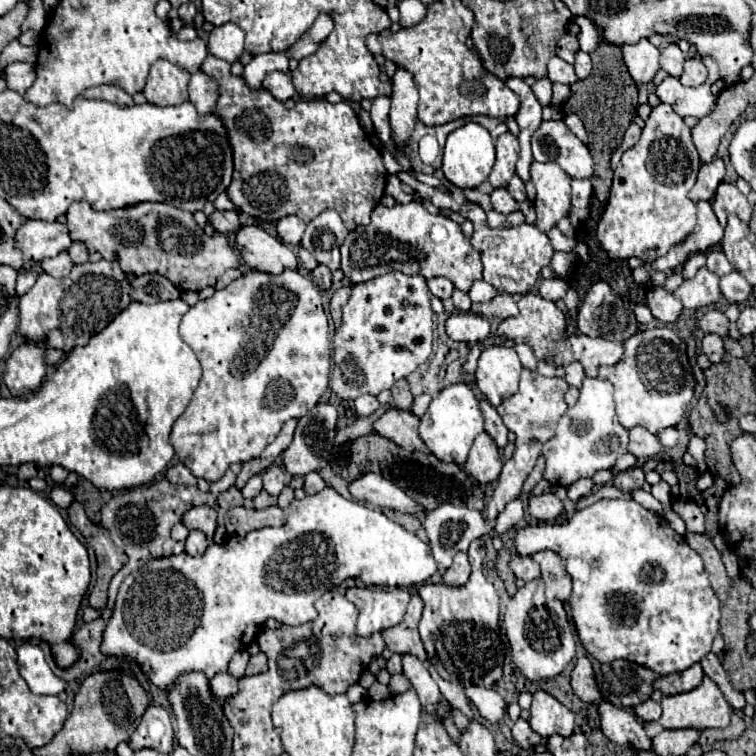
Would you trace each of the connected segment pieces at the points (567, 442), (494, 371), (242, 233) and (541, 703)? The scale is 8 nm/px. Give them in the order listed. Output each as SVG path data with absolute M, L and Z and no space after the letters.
M585 378L577 404L563 414L561 426L557 426L555 436L543 446L543 478L549 480L553 486L565 488L579 478L591 478L597 470L611 468L615 460L627 452L627 442L629 432L619 424L615 414L613 384L599 378Z
M507 346L485 348L479 356L477 366L477 388L497 408L505 398L513 396L519 386L519 374L523 366L517 358L517 352Z
M241 226L235 232L235 248L247 266L261 272L281 274L285 268L297 268L295 254L259 226Z
M537 690L533 694L529 724L543 738L549 738L553 734L571 736L575 728L575 716L551 694L547 694L545 690Z

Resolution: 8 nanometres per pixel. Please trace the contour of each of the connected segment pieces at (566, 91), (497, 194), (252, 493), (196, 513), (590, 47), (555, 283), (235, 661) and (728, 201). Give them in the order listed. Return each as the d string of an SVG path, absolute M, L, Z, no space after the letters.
M554 83L551 103L561 106L563 102L568 100L570 93L570 86L562 83Z
M497 188L491 192L491 204L501 214L511 214L511 212L519 210L519 204L513 200L513 196L505 188Z
M251 476L251 478L247 480L247 484L241 488L243 498L245 498L247 502L251 502L261 490L263 490L263 486L261 486L261 476Z
M197 506L191 508L185 516L183 516L183 524L189 530L199 530L207 536L209 542L213 542L213 534L215 534L215 520L217 520L217 512L209 506Z
M575 18L575 22L581 26L579 32L579 44L583 52L593 52L597 48L597 44L603 40L599 34L599 28L589 20L589 18Z
M551 278L551 280L541 280L539 284L539 294L545 298L545 300L559 300L565 296L567 292L567 282L565 280L559 280L559 278Z
M241 650L241 652L237 652L237 654L231 658L227 672L229 672L233 678L241 678L241 676L245 674L247 662L249 662L249 652L247 652L247 650Z
M729 182L719 184L711 206L713 206L713 212L715 212L717 220L721 222L721 226L727 224L727 214L731 214L731 212L735 212L739 216L739 220L743 220L743 222L749 222L751 212L753 212L753 206L747 202L747 198L737 190L735 184L729 184Z

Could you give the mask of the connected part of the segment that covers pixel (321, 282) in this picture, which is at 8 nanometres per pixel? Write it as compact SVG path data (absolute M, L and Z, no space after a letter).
M317 266L313 272L311 272L311 278L317 282L317 286L321 290L329 290L331 288L331 270L327 266Z

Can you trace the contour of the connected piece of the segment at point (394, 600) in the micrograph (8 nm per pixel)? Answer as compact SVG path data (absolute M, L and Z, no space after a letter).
M359 588L347 590L347 600L351 600L357 610L357 634L371 636L373 632L387 630L399 624L405 616L409 604L407 590L383 590L383 588Z

